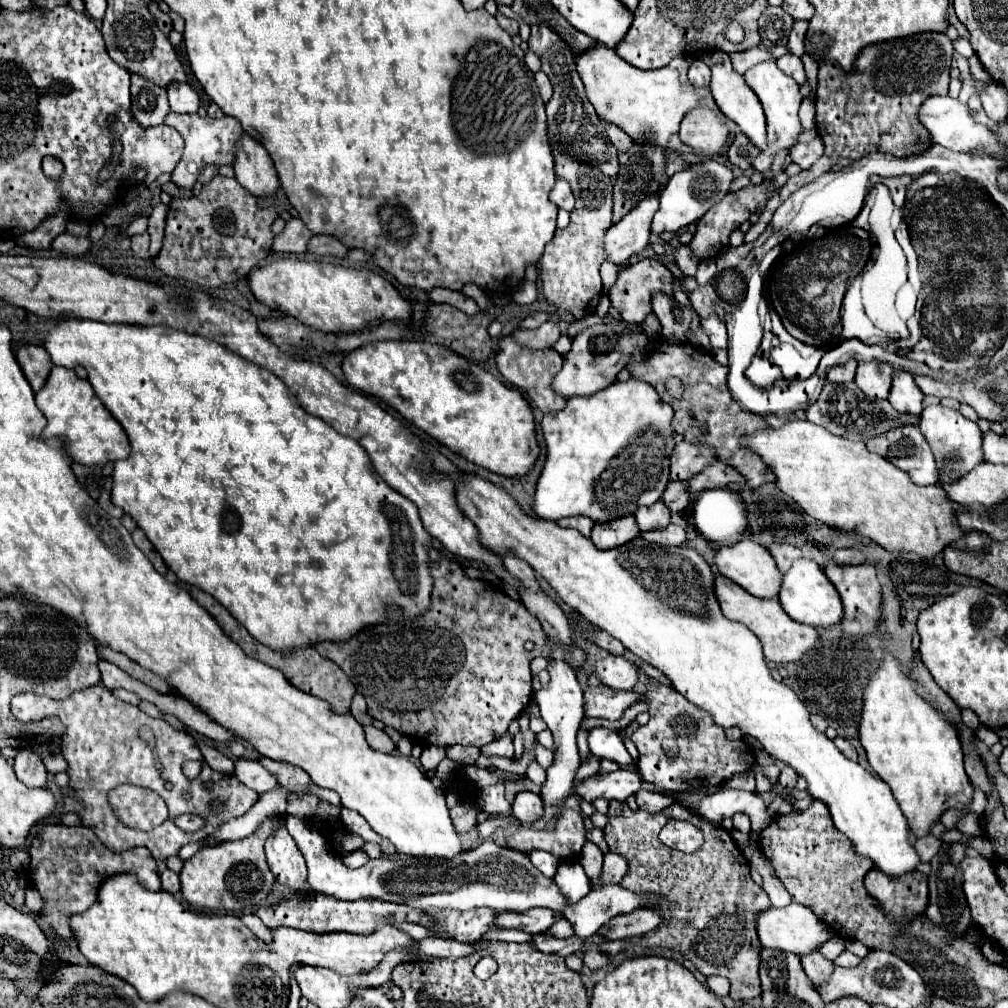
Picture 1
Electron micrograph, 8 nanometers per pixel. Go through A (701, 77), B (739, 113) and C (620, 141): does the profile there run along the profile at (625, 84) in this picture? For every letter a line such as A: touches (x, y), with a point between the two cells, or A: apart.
A: touches (695, 85)
B: touches (713, 98)
C: touches (618, 127)

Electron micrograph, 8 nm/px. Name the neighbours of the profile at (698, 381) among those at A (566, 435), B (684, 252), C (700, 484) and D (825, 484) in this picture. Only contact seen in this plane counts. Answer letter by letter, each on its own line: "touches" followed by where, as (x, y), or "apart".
A: touches (660, 399)
B: apart
C: touches (732, 467)
D: touches (757, 453)

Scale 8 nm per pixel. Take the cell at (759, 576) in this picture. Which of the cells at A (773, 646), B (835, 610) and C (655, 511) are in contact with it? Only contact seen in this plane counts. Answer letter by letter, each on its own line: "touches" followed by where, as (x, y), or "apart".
A: touches (744, 589)
B: touches (780, 584)
C: apart

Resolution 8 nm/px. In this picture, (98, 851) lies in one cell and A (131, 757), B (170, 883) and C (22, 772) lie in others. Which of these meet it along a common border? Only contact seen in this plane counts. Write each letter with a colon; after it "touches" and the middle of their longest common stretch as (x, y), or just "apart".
A: touches (112, 849)
B: touches (160, 881)
C: apart

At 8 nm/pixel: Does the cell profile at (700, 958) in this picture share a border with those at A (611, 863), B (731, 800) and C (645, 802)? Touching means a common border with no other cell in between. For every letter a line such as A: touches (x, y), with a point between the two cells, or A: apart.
A: touches (626, 861)
B: touches (703, 818)
C: touches (658, 812)

